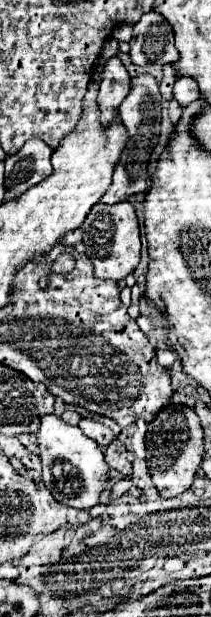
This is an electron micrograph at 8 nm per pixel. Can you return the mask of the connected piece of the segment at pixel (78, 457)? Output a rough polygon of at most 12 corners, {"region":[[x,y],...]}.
{"region":[[45,415],[37,431],[43,483],[89,511],[107,489],[103,449]]}

